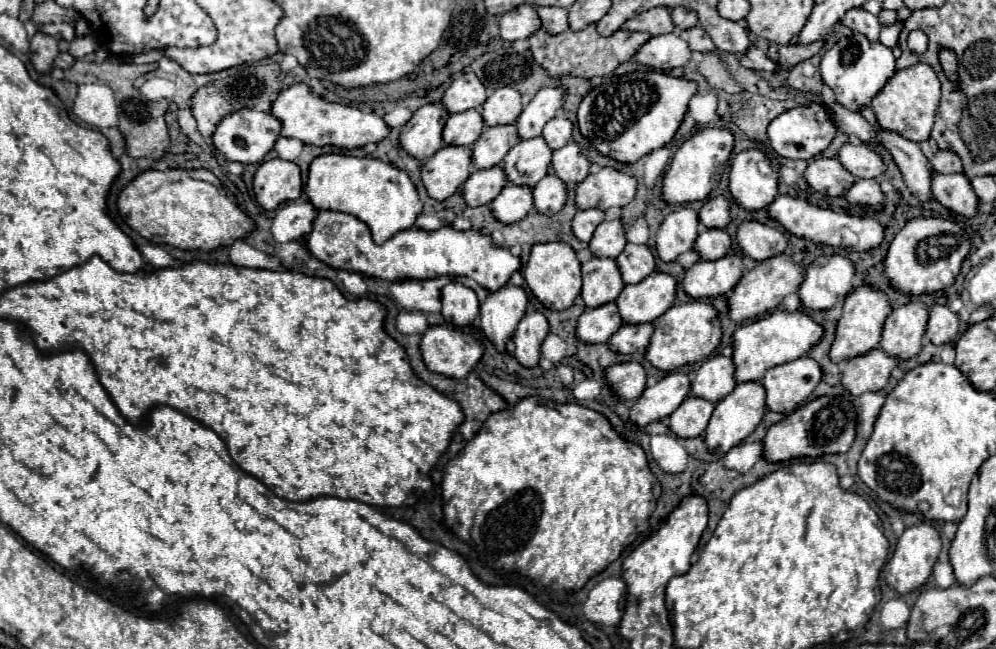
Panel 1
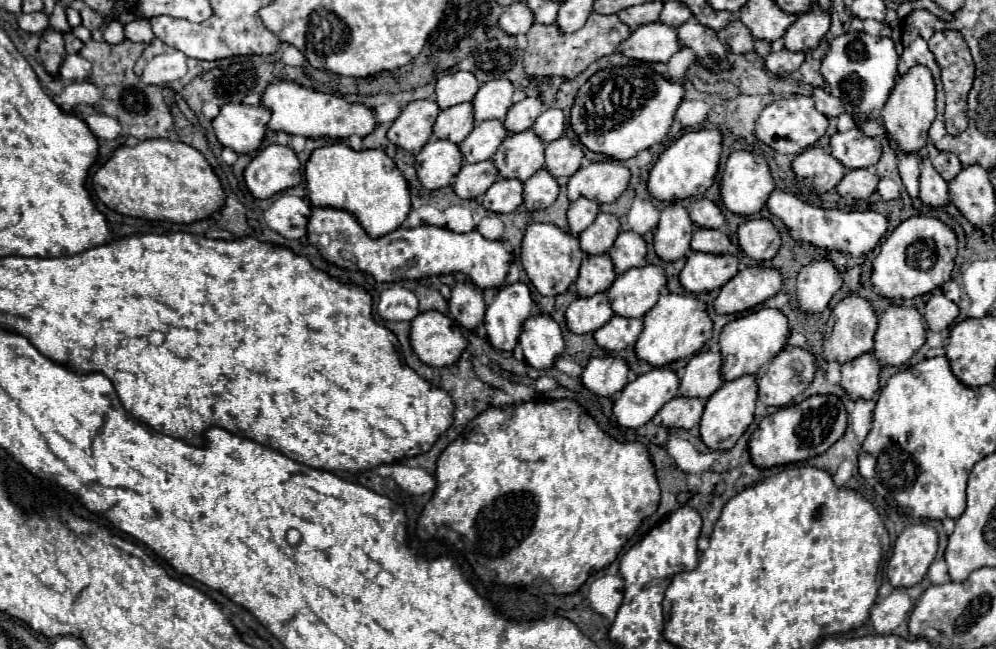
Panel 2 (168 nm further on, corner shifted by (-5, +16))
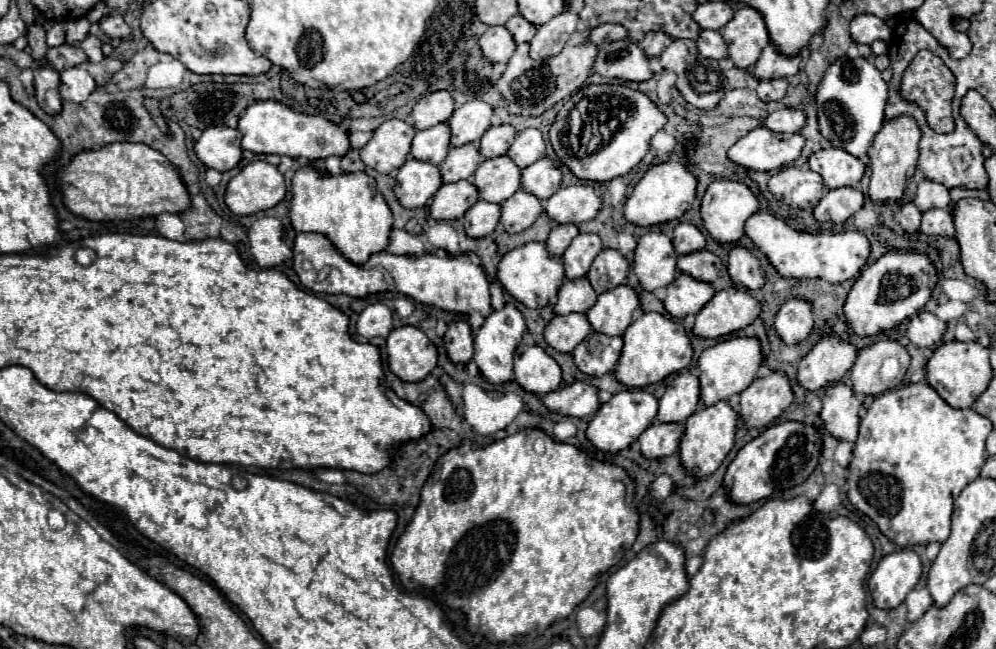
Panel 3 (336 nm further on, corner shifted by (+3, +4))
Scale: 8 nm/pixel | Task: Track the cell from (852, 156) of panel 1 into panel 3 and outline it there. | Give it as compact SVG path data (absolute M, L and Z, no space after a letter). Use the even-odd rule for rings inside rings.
M826 148L818 150L808 160L810 170L818 172L824 178L828 188L842 188L842 186L856 186L864 176L864 162L844 148Z

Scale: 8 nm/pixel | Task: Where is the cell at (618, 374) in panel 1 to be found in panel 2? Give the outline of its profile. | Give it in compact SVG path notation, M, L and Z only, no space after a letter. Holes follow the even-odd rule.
M606 356L606 358L592 358L586 364L580 380L582 386L592 394L612 398L628 384L626 376L628 376L626 362L622 358Z

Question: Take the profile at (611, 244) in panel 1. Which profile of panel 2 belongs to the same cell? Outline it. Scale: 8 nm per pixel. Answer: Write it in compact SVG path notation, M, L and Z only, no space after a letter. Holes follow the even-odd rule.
M598 214L596 220L578 236L580 248L586 254L606 254L616 236L620 234L620 222L612 214Z

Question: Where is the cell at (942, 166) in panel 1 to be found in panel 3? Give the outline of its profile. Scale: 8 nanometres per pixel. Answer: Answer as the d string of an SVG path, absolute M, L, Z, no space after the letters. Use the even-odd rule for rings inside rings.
M924 178L920 184L918 184L918 190L916 190L916 198L914 198L914 204L918 206L920 212L924 212L926 208L950 208L952 200L950 200L950 192L946 186L934 182L934 180L928 180Z

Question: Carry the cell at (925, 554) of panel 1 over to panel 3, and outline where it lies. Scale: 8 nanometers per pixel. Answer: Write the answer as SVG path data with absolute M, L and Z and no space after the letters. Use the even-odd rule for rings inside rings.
M896 550L884 556L868 580L874 604L878 608L896 608L918 584L922 562L912 550Z

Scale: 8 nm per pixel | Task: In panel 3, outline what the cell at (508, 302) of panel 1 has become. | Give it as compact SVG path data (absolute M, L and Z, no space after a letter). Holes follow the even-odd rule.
M506 304L502 310L494 310L490 316L486 316L484 324L474 336L474 362L478 364L480 374L488 382L502 384L512 380L512 356L514 356L514 348L522 340L524 330L526 330L524 316L514 304Z

